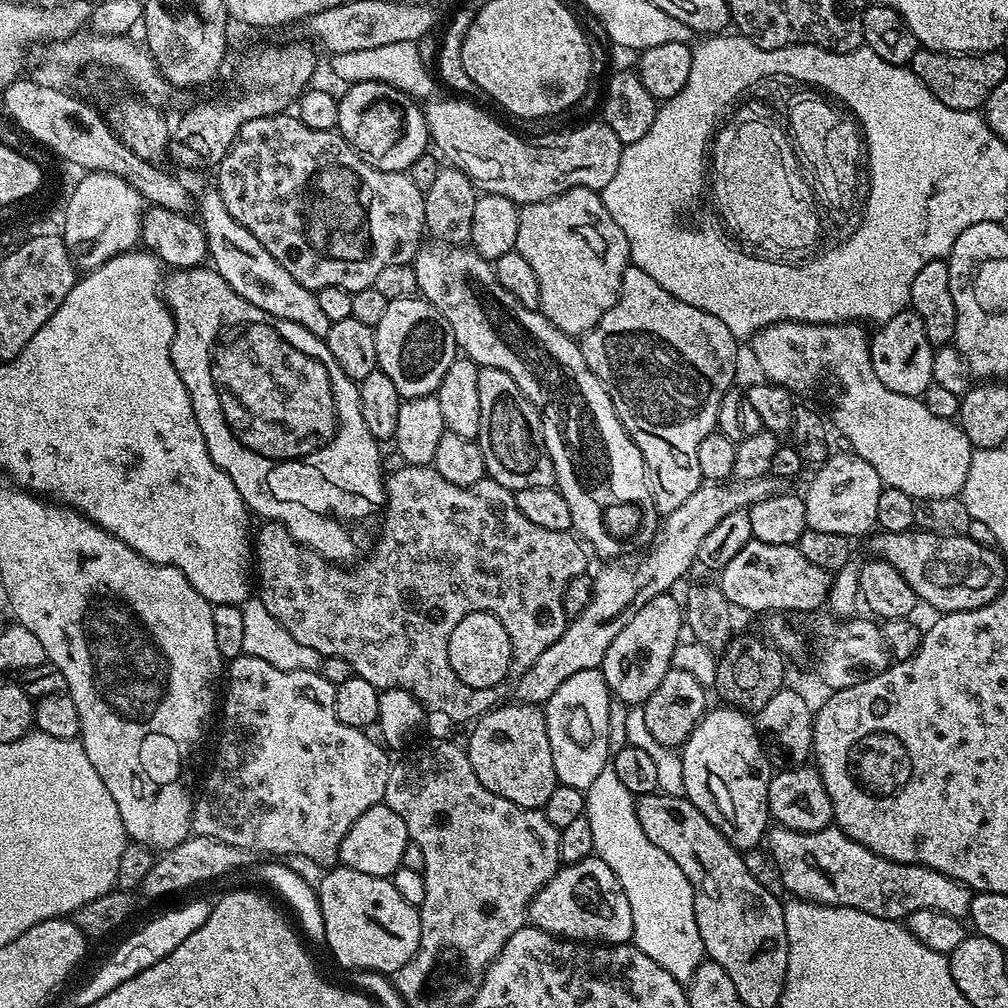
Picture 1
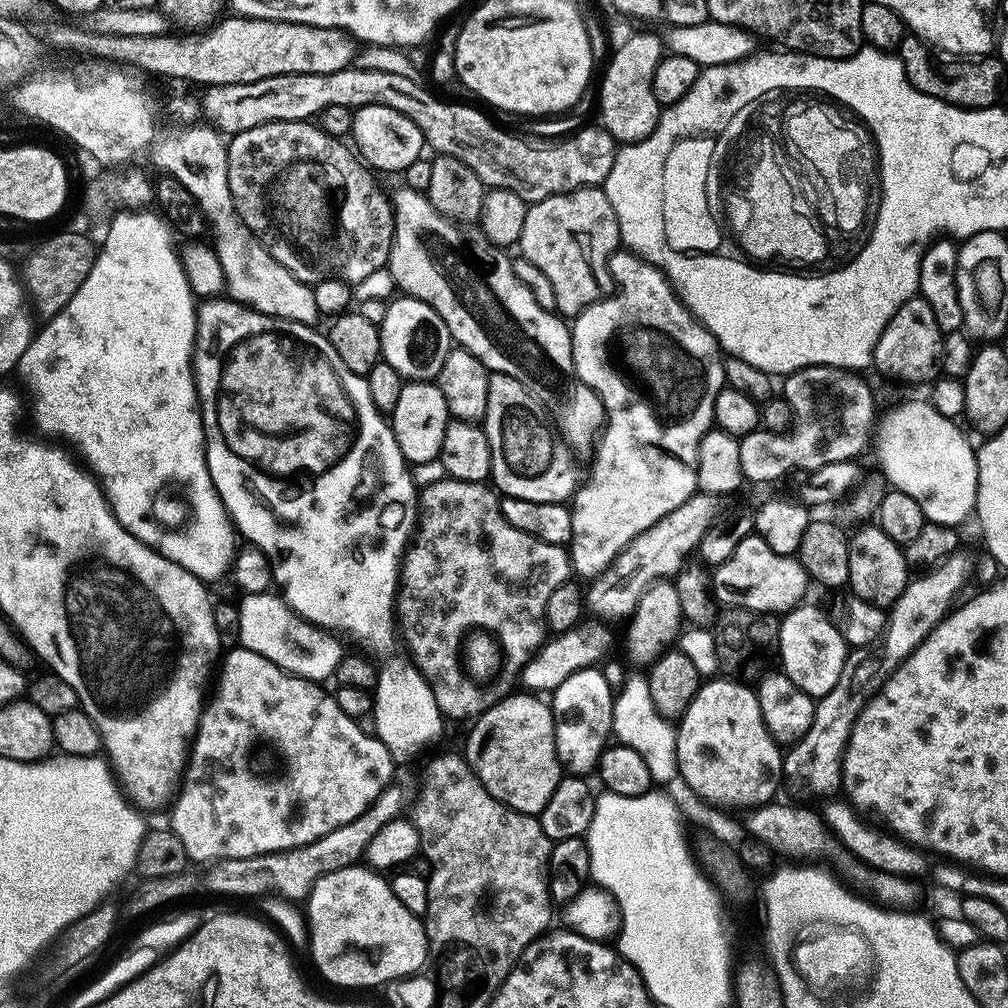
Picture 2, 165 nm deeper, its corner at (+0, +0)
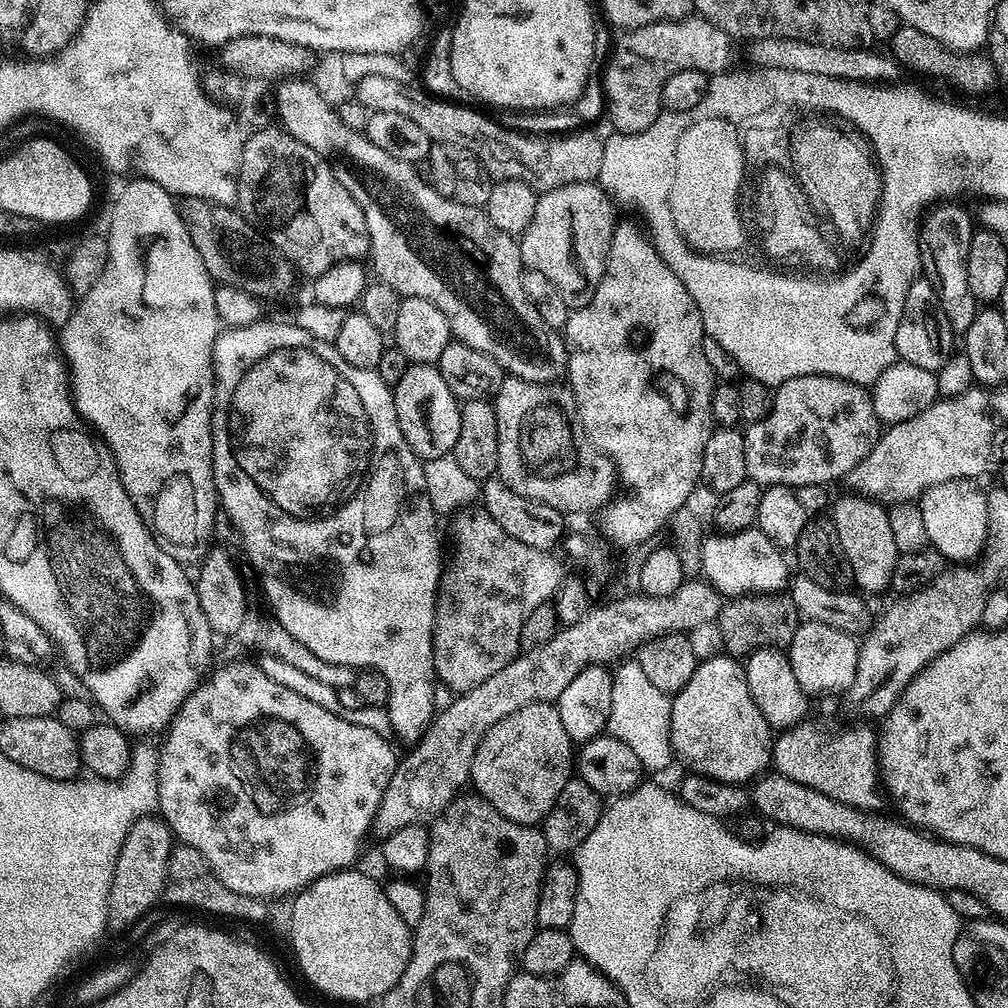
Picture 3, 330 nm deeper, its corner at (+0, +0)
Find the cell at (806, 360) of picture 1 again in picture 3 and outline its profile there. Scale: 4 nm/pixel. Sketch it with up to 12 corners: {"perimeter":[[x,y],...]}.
{"perimeter":[[972,482],[919,497],[928,543],[968,562],[988,542],[988,497]]}

